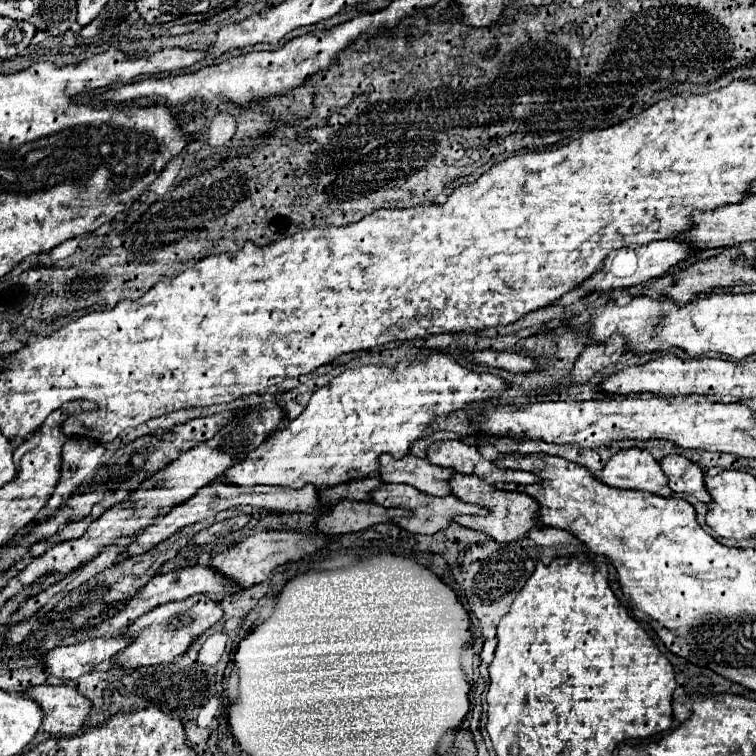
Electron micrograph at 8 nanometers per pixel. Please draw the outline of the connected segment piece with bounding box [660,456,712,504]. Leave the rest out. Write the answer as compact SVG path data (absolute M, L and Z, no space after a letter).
M666 456L660 460L664 474L668 476L668 486L676 494L690 494L704 504L710 504L712 498L704 486L704 472L698 464L690 462L684 456Z

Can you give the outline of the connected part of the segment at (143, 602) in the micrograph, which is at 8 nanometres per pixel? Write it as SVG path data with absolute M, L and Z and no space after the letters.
M194 564L194 566L184 566L184 568L176 568L168 574L160 574L160 576L154 576L144 588L140 588L140 592L132 598L132 602L128 602L128 606L118 612L114 618L108 618L106 622L102 622L100 626L92 628L92 630L84 630L84 632L78 632L76 634L76 640L88 640L88 638L102 638L102 636L120 636L124 628L128 628L136 618L140 618L142 614L146 614L148 610L152 610L154 606L160 606L160 604L166 604L166 602L174 602L174 600L184 600L188 596L194 596L194 594L208 594L208 592L220 592L220 594L234 594L238 592L240 588L236 584L232 584L228 578L220 576L220 574L214 574L214 570L210 570L210 566L202 566L202 564Z

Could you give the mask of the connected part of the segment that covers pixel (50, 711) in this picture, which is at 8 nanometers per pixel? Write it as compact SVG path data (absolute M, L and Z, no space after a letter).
M32 686L26 688L24 694L38 702L44 712L40 728L54 736L78 734L90 714L88 700L70 686Z

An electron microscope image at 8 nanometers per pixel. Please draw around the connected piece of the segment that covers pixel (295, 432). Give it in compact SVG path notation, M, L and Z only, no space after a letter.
M432 350L426 360L420 362L400 362L396 368L388 366L362 366L358 370L346 370L332 378L328 386L316 390L306 406L306 410L290 420L282 430L274 432L266 442L252 450L244 460L234 464L222 474L226 484L234 486L288 486L302 488L312 484L316 488L338 486L350 480L360 480L378 470L378 456L392 454L402 458L408 454L412 442L420 438L430 420L438 414L448 414L458 408L468 408L474 402L484 402L496 394L502 394L508 386L502 378L494 374L476 374L462 368L454 358Z

